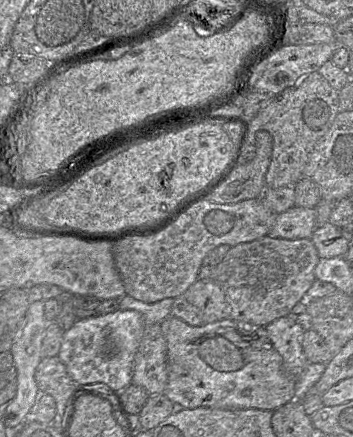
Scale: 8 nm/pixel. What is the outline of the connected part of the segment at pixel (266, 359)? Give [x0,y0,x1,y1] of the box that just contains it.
[160,315,295,411]

